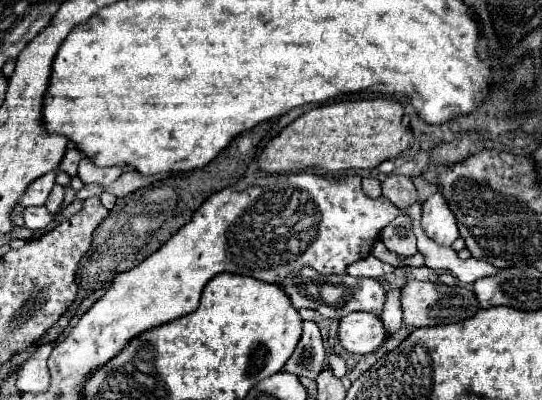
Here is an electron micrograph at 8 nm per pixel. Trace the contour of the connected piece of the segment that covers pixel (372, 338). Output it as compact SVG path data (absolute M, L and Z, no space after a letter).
M347 314L339 322L339 340L349 354L371 354L389 340L389 332L377 314Z

